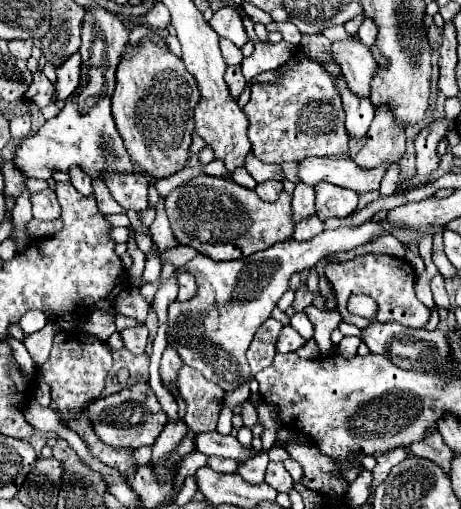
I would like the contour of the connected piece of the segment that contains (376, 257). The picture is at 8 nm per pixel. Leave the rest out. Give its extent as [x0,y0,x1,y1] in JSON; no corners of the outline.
[326,254,430,328]

